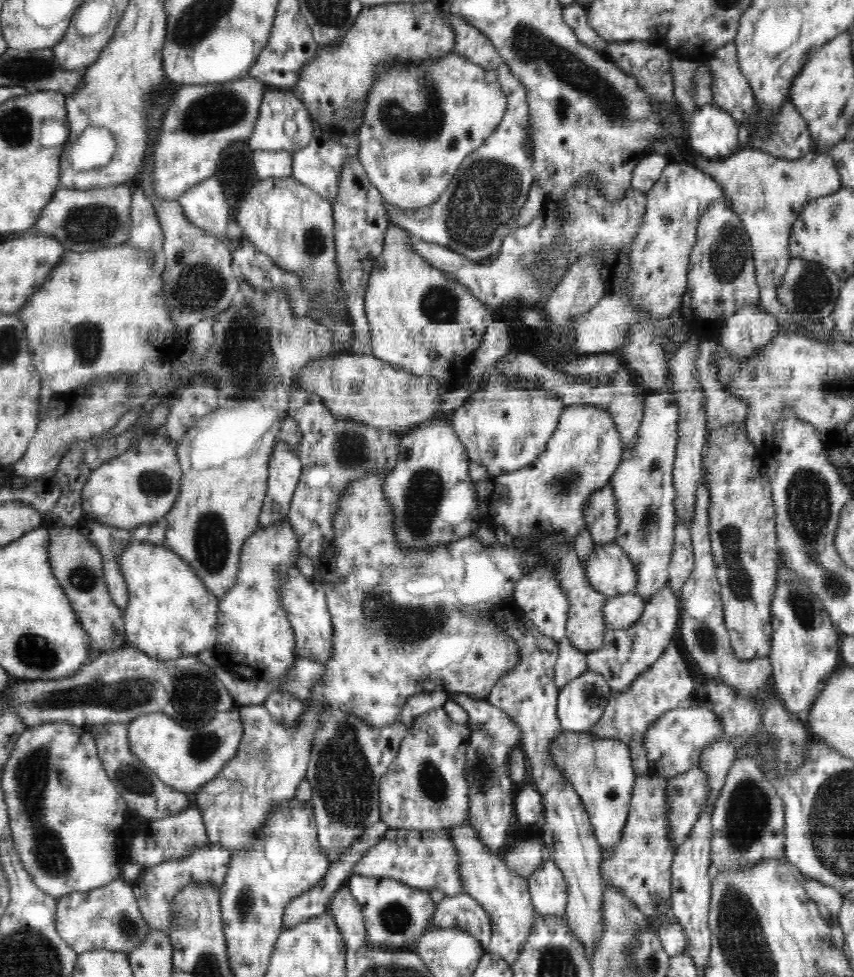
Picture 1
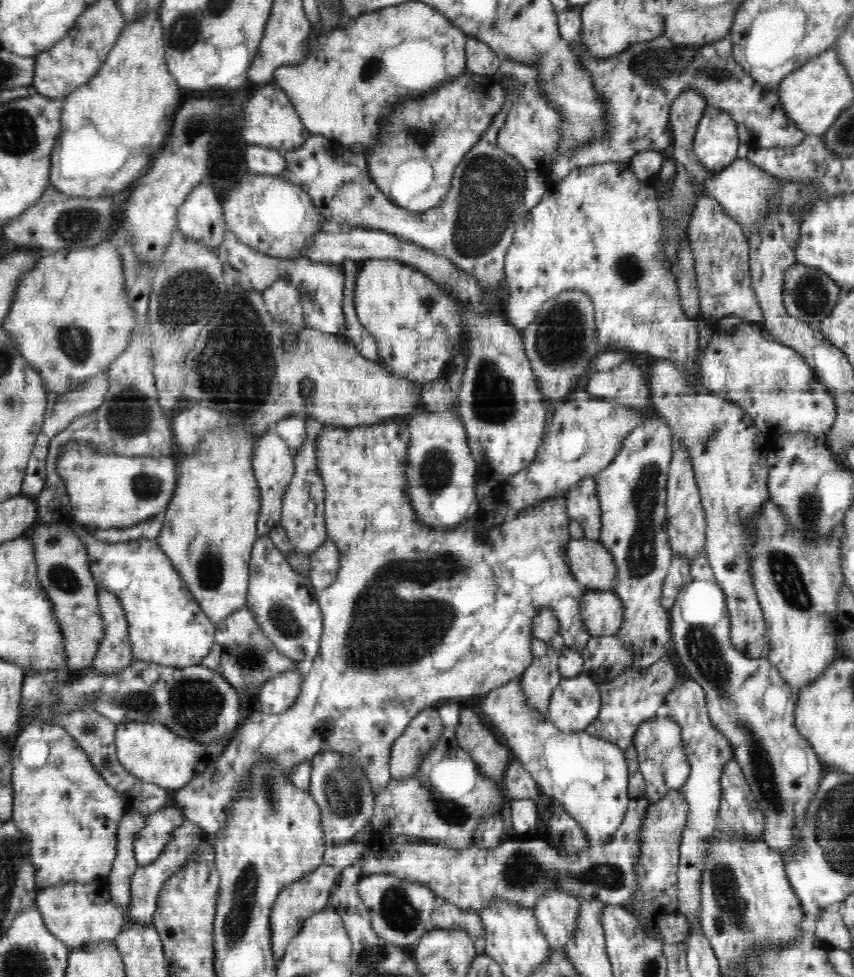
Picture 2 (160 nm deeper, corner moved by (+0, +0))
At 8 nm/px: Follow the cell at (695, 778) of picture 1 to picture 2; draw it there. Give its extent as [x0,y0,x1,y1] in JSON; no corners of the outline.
[627,788,688,939]

